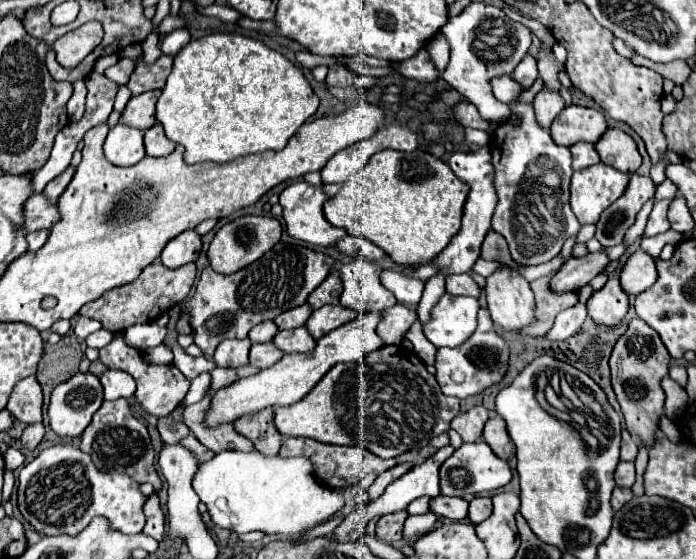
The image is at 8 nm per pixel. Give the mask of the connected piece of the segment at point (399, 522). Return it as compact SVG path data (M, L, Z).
M396 511L390 515L382 515L376 523L376 537L386 541L386 543L396 543L402 539L402 529L404 521L408 517L408 511Z

